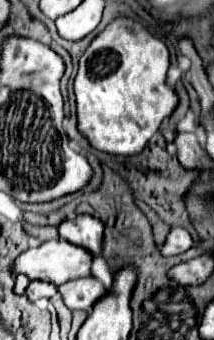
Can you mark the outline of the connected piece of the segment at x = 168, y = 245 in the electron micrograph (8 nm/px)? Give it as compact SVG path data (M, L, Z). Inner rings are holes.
M173 227L169 231L165 243L159 247L159 251L161 251L161 255L169 257L169 255L179 255L179 253L187 251L191 245L193 245L191 235L185 229L181 229L181 227Z

